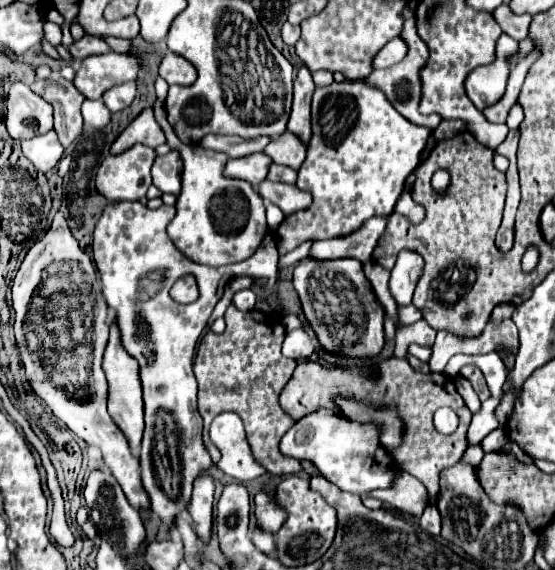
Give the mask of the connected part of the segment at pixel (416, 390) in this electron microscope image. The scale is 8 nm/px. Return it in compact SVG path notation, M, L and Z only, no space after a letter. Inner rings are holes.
M390 357L390 359L371 367L324 367L316 361L304 361L296 367L292 379L282 389L280 405L296 421L318 409L329 409L339 414L341 409L333 402L334 395L343 395L352 399L360 399L360 401L370 401L370 403L384 403L384 401L396 403L396 407L406 423L404 445L390 455L398 461L398 467L402 467L402 471L414 475L416 479L420 479L424 483L424 487L428 489L428 495L432 499L438 495L440 471L444 467L450 467L452 463L456 463L456 459L460 459L462 453L468 449L466 431L468 431L472 413L464 405L464 400L458 395L454 383L450 379L440 381L438 373L430 373L430 375L414 373L405 359ZM440 407L450 407L460 417L460 425L458 425L456 433L452 433L452 435L436 433L432 415Z

